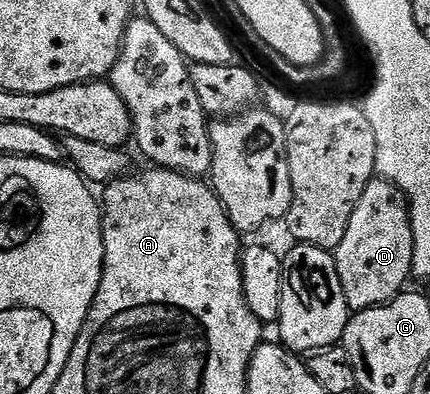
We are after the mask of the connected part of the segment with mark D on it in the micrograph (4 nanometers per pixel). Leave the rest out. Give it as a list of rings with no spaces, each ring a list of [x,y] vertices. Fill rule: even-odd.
[[[376,177],[369,185],[365,185],[365,193],[361,193],[361,201],[357,201],[353,217],[349,217],[349,229],[345,229],[345,238],[341,240],[341,245],[335,248],[333,254],[337,265],[337,277],[341,277],[341,289],[345,289],[345,301],[352,312],[364,311],[387,303],[408,286],[407,278],[410,280],[413,275],[411,209],[407,205],[406,195],[396,183]]]

